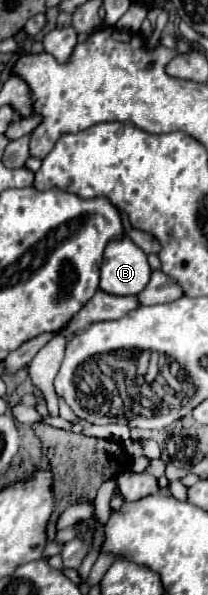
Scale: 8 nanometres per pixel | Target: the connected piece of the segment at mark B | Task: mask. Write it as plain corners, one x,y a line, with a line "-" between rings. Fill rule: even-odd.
130,238
110,242
104,250
100,290
114,296
136,296
148,284
150,274
146,254

